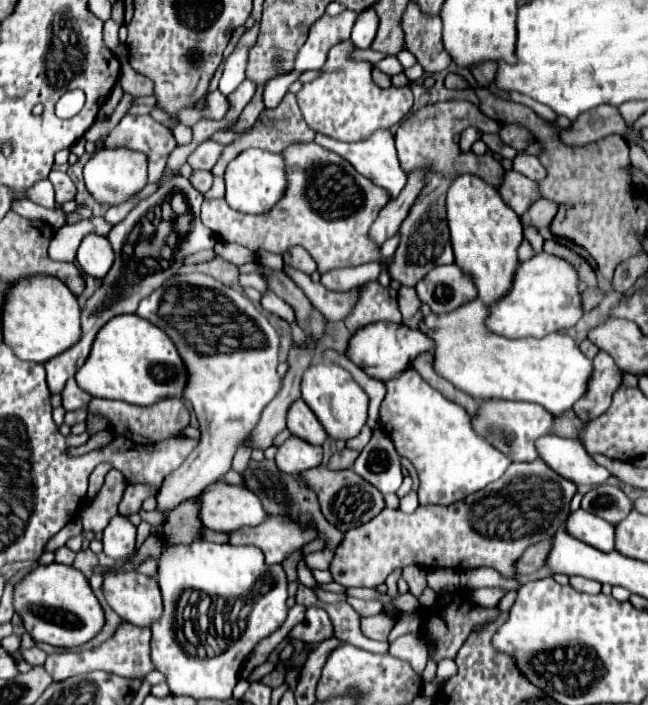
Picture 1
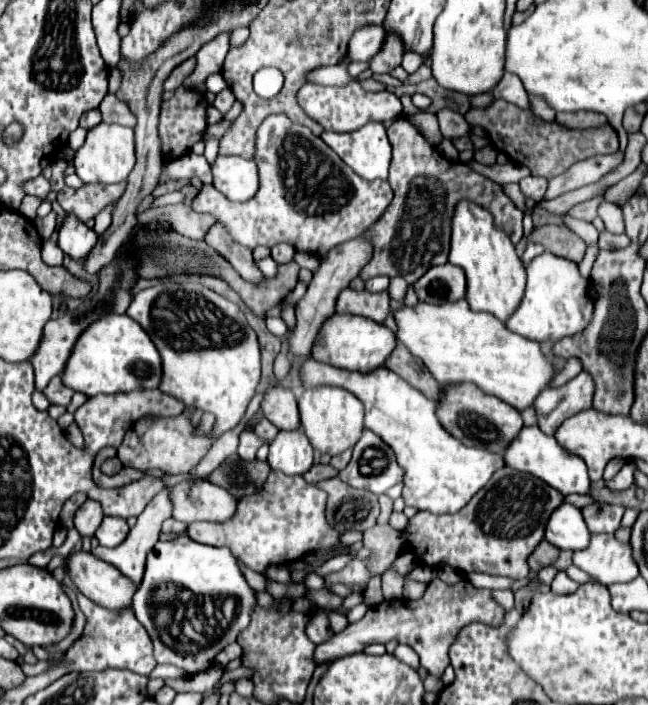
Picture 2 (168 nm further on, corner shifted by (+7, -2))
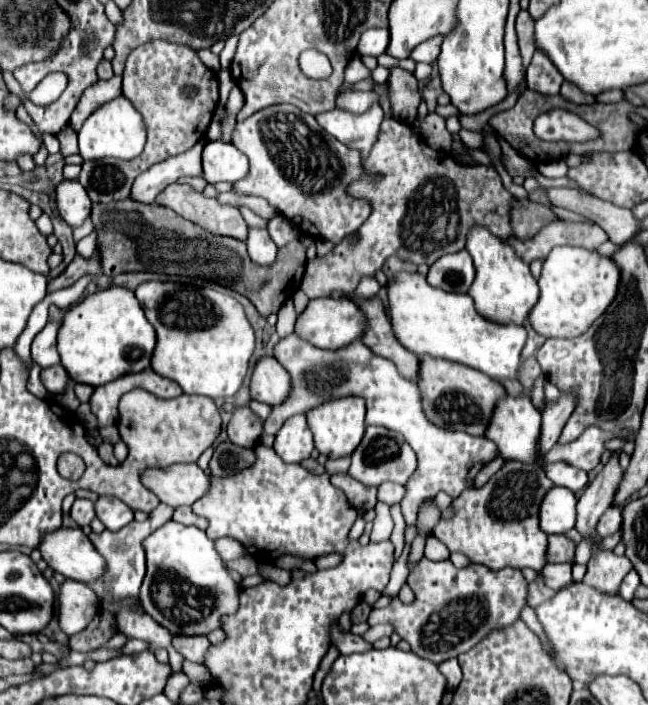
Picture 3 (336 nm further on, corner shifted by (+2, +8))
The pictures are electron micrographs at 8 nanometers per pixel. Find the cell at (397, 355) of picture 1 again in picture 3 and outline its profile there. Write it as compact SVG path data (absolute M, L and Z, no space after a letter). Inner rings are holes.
M315 298L309 300L307 308L297 316L297 324L295 324L295 334L317 346L317 348L327 348L327 350L337 350L347 346L353 340L359 340L359 336L363 336L363 312L359 312L359 308L347 300L347 298Z

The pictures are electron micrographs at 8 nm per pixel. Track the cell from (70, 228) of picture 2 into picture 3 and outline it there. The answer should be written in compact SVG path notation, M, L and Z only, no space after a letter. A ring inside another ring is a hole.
M61 180L55 186L55 202L61 218L69 226L81 226L91 214L91 200L77 180Z

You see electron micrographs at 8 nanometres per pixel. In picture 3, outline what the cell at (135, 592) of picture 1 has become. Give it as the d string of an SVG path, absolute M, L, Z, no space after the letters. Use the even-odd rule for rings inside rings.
M65 528L47 532L37 548L43 560L55 572L77 582L97 580L103 574L103 558L95 552L91 540L81 528Z

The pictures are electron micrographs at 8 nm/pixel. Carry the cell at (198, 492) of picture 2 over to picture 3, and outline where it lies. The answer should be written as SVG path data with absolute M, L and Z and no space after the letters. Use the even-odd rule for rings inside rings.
M179 462L167 468L147 468L141 482L171 508L185 504L191 506L209 488L209 476L193 462Z

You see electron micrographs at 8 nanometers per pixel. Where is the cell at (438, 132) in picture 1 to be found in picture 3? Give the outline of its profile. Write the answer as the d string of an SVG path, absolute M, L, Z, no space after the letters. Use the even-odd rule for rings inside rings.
M385 118L377 142L361 166L363 176L349 184L347 194L367 200L371 214L357 230L357 240L347 236L325 256L307 262L301 290L309 298L331 296L331 292L351 294L361 276L373 276L389 256L431 266L443 254L463 250L467 234L475 226L485 226L499 238L513 234L509 224L513 196L503 188L499 174L491 166L457 164L453 156L427 148L405 122Z

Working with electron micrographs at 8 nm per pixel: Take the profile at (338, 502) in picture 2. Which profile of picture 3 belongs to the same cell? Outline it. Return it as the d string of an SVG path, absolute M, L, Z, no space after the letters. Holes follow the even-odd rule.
M333 474L331 484L341 488L357 510L371 510L377 504L377 488L371 488L371 486L367 488L365 484L357 482L349 474Z

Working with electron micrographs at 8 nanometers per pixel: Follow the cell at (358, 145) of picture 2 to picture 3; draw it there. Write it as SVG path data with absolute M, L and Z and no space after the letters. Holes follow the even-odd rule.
M375 102L363 114L353 114L341 108L333 108L315 116L319 126L327 130L341 144L361 150L363 158L371 150L375 136L379 134L379 126L383 122L383 110Z

